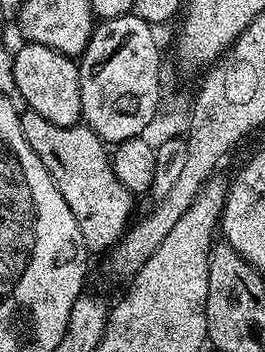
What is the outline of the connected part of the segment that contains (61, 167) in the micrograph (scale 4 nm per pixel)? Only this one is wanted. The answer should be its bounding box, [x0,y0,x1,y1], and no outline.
[20,109,133,254]

